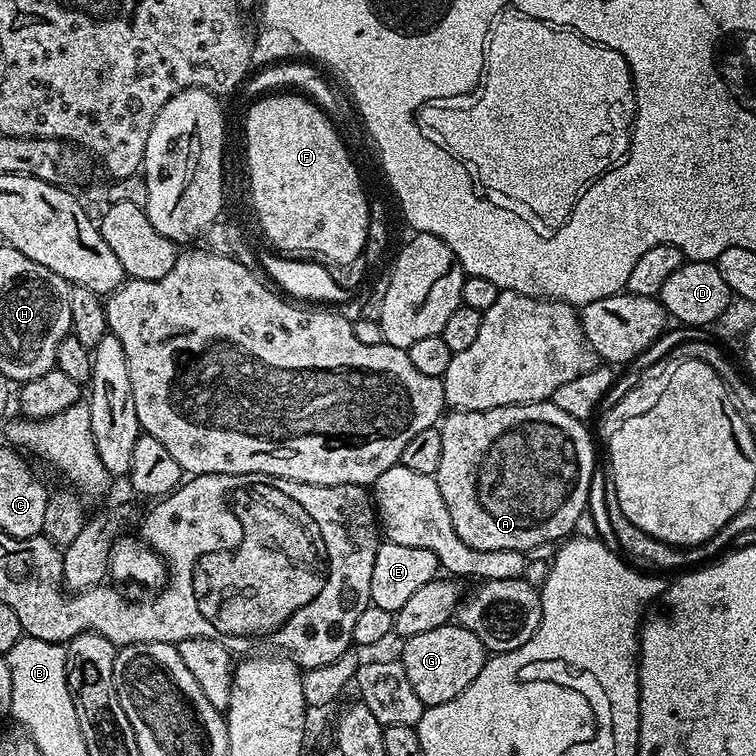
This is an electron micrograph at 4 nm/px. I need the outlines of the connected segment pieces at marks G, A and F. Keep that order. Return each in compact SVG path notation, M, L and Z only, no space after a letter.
M449 622L438 626L438 630L425 630L403 641L404 649L398 654L398 660L404 665L406 678L414 688L414 693L425 706L438 706L458 698L482 670L486 659L486 649L482 641L459 622Z
M537 402L534 404L511 404L501 408L491 408L485 412L458 412L449 411L441 419L439 425L442 434L442 462L438 462L435 479L438 489L441 490L442 499L446 502L446 509L450 514L454 530L462 538L462 542L473 547L474 550L512 550L527 553L528 548L536 548L547 540L560 542L569 535L568 531L580 520L584 507L588 504L588 491L592 488L592 471L596 468L596 452L592 449L594 436L587 432L585 421L570 418L563 410L558 410L551 402Z
M280 90L275 94L262 95L253 99L248 105L248 117L244 120L244 140L248 143L248 188L252 191L252 208L256 211L256 220L264 231L264 236L269 240L273 249L284 254L307 254L312 258L323 258L332 264L352 262L354 258L364 255L366 238L368 237L368 205L370 197L364 193L364 184L360 181L360 172L352 161L346 145L340 141L336 133L337 126L330 119L328 113L324 112L313 100L307 96L297 94L292 90Z

